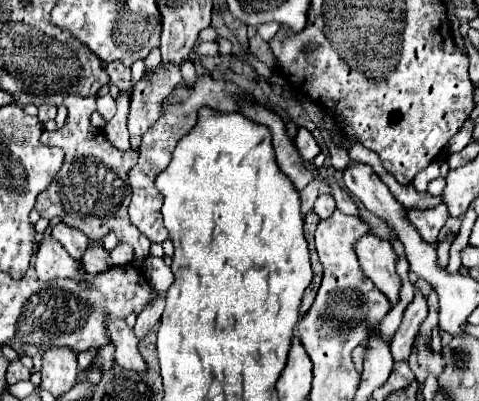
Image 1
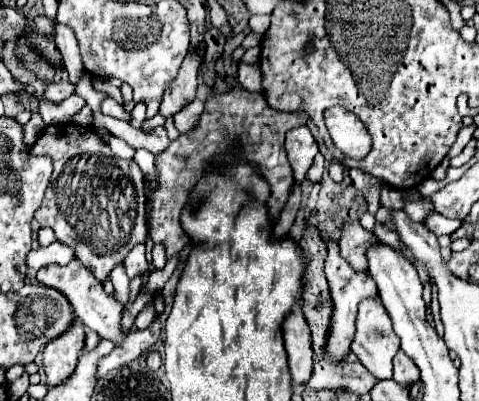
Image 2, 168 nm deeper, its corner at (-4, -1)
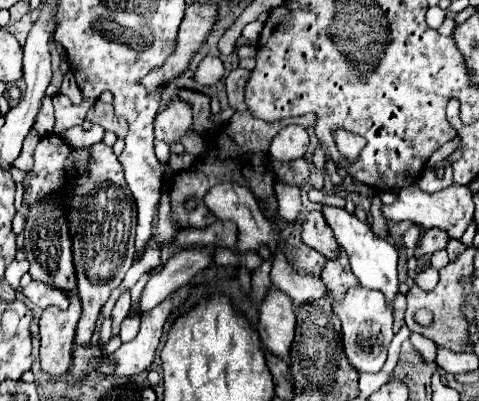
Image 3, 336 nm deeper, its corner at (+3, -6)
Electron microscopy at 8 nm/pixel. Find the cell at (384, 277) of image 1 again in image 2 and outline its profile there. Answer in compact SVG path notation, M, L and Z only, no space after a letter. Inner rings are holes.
M356 221L344 223L344 231L340 237L340 253L356 271L368 273L366 251L376 243L380 243L380 239L372 231L366 231L360 223Z

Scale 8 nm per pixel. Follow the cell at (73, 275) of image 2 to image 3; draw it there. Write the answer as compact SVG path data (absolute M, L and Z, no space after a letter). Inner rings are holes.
M31 282L29 286L23 288L23 294L25 294L25 298L29 298L39 308L57 306L57 308L65 310L69 304L69 300L65 300L65 296L61 296L61 292L49 288L47 284L41 284L41 282Z

